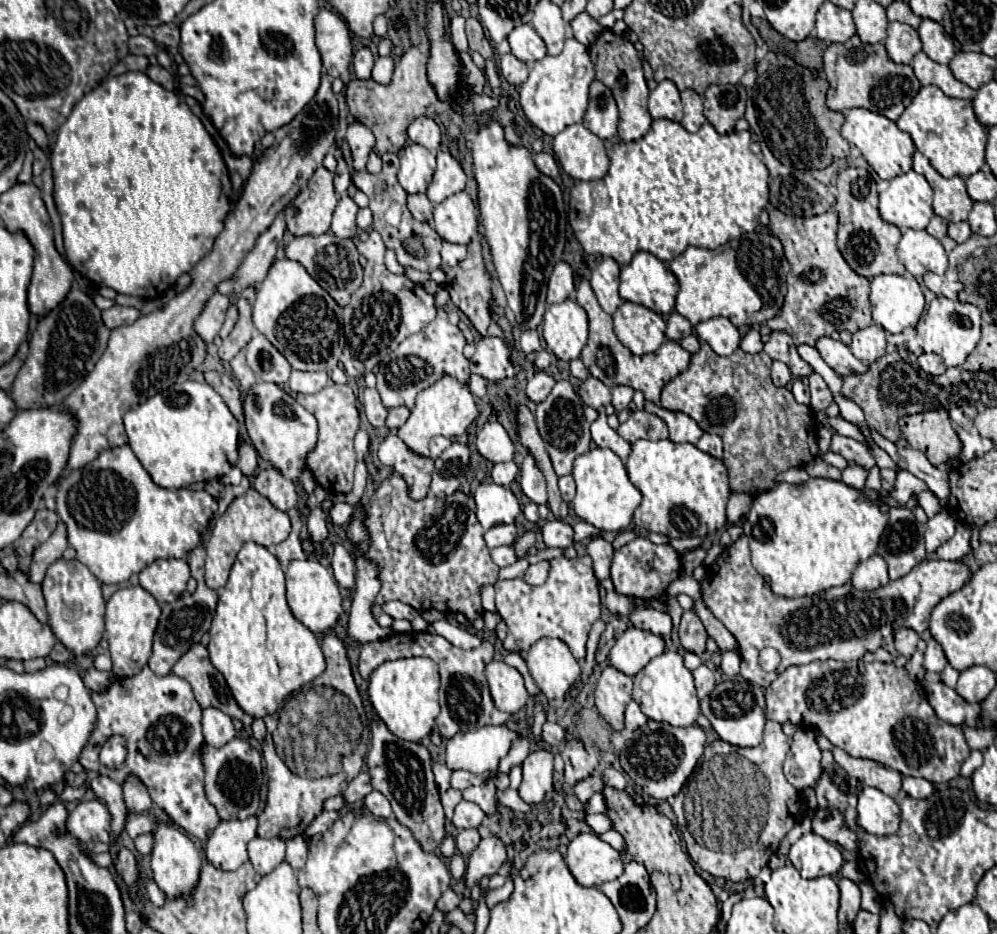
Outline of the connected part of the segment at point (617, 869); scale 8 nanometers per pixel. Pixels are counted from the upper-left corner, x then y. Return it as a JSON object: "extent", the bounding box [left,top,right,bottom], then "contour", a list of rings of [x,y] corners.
{"extent":[567,834,623,886],"contour":[[[579,834],[567,846],[567,868],[581,886],[601,886],[623,874],[623,860],[617,850],[599,840],[597,834]]]}

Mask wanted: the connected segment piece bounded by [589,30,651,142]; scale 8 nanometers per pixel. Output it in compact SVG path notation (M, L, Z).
M603 30L603 34L597 38L597 42L589 48L591 50L591 62L595 66L595 78L603 82L611 92L619 108L619 138L623 142L633 142L643 138L647 130L651 128L651 116L647 110L647 98L649 90L643 78L641 58L633 44L627 40L627 36L615 36L611 30Z

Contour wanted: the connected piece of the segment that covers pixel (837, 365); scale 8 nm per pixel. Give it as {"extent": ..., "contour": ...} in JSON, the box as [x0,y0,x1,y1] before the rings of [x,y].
{"extent":[815,338,867,374],"contour":[[[821,338],[815,346],[821,354],[821,358],[839,374],[865,374],[867,372],[867,364],[857,360],[851,350],[843,344],[843,342],[837,342],[833,338]]]}

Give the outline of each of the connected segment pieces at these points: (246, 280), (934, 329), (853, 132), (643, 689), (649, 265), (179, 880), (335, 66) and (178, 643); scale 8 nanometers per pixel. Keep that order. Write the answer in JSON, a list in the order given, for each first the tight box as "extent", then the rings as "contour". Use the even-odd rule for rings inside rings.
[{"extent":[217,212,285,296],"contour":[[[281,212],[273,220],[273,224],[257,238],[255,246],[251,248],[251,252],[247,254],[247,258],[239,266],[237,274],[231,280],[221,282],[217,286],[217,290],[225,296],[237,296],[237,294],[241,294],[241,290],[245,286],[259,284],[267,276],[267,270],[271,268],[271,264],[275,260],[277,242],[283,240],[283,232],[285,232],[285,218]]]},{"extent":[917,296,981,366],"contour":[[[937,296],[917,324],[917,334],[923,340],[925,352],[935,352],[943,358],[945,366],[961,366],[965,358],[973,352],[981,338],[981,310],[973,304],[965,304],[959,300],[949,300],[945,296]]]},{"extent":[841,108,915,180],"contour":[[[851,108],[845,112],[845,122],[843,122],[841,134],[849,144],[853,144],[861,150],[863,158],[879,174],[879,178],[891,180],[891,178],[911,170],[913,152],[915,152],[913,140],[907,132],[899,130],[897,124],[891,122],[889,118],[885,118],[883,114],[875,114],[875,112],[865,110],[865,108]]]},{"extent":[633,652,699,726],"contour":[[[663,652],[653,658],[635,678],[633,700],[641,706],[643,714],[655,722],[667,722],[671,726],[691,726],[699,716],[699,700],[693,686],[691,672],[683,666],[683,658],[677,652]]]},{"extent":[619,252,679,314],"contour":[[[637,252],[633,260],[621,268],[621,286],[619,286],[619,296],[627,302],[635,302],[641,306],[647,306],[649,310],[657,314],[669,314],[675,308],[675,296],[679,292],[677,278],[671,274],[671,270],[657,260],[649,252]]]},{"extent":[127,816,201,898],"contour":[[[129,816],[127,818],[127,832],[131,838],[137,838],[141,834],[153,836],[153,850],[151,850],[151,870],[157,886],[165,892],[165,896],[183,896],[187,898],[189,892],[195,888],[201,868],[201,856],[195,848],[195,844],[187,838],[187,834],[179,832],[173,824],[159,822],[151,816]]]},{"extent":[315,8,353,84],"contour":[[[321,8],[315,16],[317,48],[323,60],[323,68],[333,78],[341,78],[346,84],[351,80],[349,64],[353,58],[351,34],[343,18],[335,12]]]},{"extent":[149,544,217,676],"contour":[[[201,544],[195,546],[187,556],[187,562],[191,566],[191,576],[197,580],[197,590],[193,594],[183,592],[173,604],[163,606],[163,614],[159,618],[159,626],[157,626],[155,640],[153,640],[153,654],[149,658],[149,668],[157,676],[167,676],[171,672],[171,666],[189,650],[191,644],[199,642],[201,636],[211,626],[211,618],[217,606],[217,592],[209,590],[203,582],[203,558],[205,558],[205,550]]]}]

